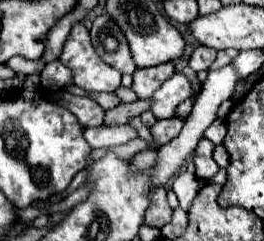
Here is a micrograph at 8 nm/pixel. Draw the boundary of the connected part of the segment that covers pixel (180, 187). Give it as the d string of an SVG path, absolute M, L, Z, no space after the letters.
M179 172L173 180L171 180L171 190L177 194L179 198L179 206L183 210L189 210L189 204L193 200L193 196L197 194L197 190L201 188L201 182L189 174L189 172Z

